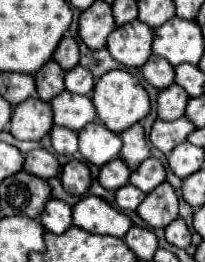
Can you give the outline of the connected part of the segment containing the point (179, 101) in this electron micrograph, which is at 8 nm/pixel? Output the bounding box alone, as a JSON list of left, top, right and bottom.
[158,85,188,121]

